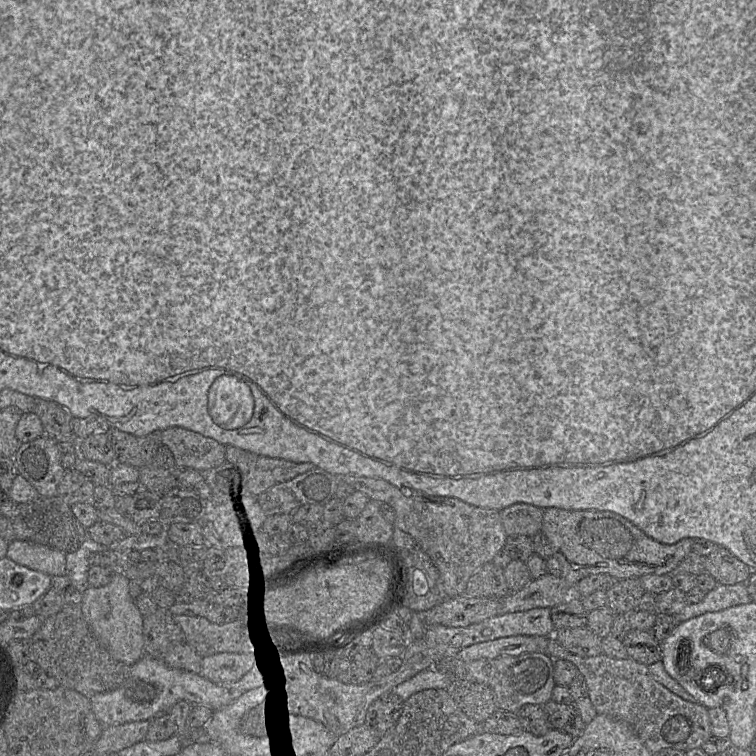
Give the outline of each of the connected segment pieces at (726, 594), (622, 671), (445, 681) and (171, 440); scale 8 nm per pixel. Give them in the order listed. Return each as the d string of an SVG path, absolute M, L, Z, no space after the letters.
M747 583L733 585L717 584L714 589L705 595L702 601L697 604L686 605L673 617L680 624L704 613L717 612L750 602L752 601L747 590Z
M552 637L546 654L554 660L573 663L585 679L588 697L597 713L628 723L652 755L667 748L687 752L700 748L712 737L708 708L672 693L652 677L646 665L629 657L613 659L604 654L581 657L564 649Z
M429 668L397 685L389 692L395 693L406 701L411 695L426 689L450 690L453 683L454 679L448 672Z
M169 427L161 431L161 440L172 452L175 468L204 472L225 462L225 446L189 429Z

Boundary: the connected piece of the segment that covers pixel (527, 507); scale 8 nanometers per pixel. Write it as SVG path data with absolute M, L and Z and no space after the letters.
M517 503L499 511L507 536L533 537L541 532L543 509L531 504Z

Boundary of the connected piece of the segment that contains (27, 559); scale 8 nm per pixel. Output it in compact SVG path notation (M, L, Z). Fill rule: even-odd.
M15 540L8 543L5 557L51 577L66 575L66 554L48 546Z

